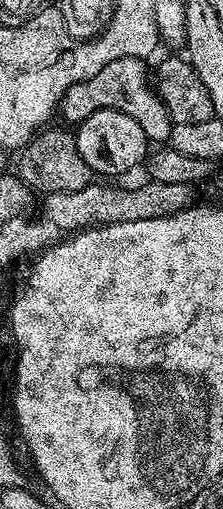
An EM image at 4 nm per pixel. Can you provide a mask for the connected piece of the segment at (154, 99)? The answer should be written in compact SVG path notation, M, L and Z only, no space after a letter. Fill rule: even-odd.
M117 58L117 62L109 62L109 66L97 70L93 78L85 78L85 82L77 82L77 86L69 86L58 111L61 116L63 112L68 125L78 126L98 108L121 110L121 114L129 114L129 118L133 118L133 122L137 122L137 126L145 130L147 139L152 145L166 145L171 139L172 121L149 79L149 68L147 70L143 64L146 63L140 58Z

